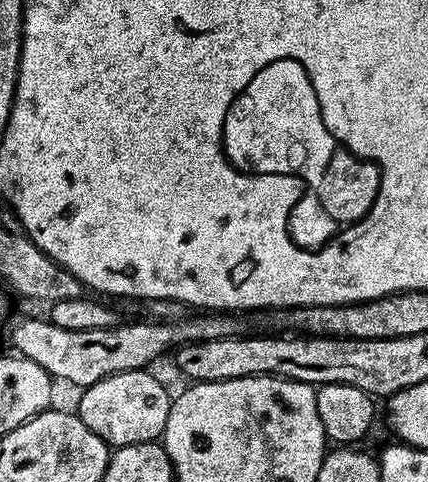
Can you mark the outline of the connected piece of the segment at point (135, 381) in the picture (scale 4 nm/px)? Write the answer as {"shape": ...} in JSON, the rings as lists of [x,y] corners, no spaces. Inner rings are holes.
{"shape":[[[152,371],[120,372],[114,376],[103,378],[80,393],[81,401],[75,407],[75,414],[90,430],[95,430],[99,438],[103,438],[113,448],[131,446],[148,440],[160,441],[167,426],[167,414],[171,403],[171,392],[168,392],[155,377]]]}

